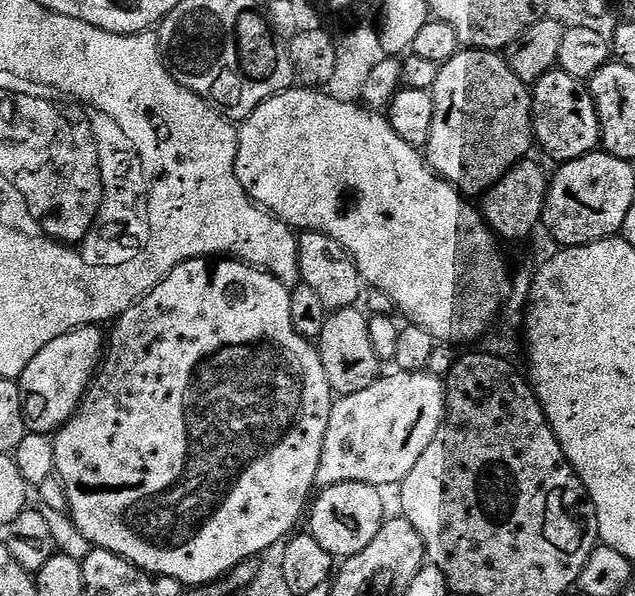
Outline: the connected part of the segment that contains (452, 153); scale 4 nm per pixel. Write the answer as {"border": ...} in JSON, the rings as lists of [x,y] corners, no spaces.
{"border":[[[467,49],[460,51],[457,55],[453,55],[453,59],[449,59],[445,64],[439,66],[439,74],[436,77],[436,83],[430,89],[433,95],[433,131],[429,135],[429,143],[425,150],[425,160],[436,173],[445,181],[450,181],[460,193],[464,195],[482,195],[487,192],[491,186],[496,185],[501,178],[507,174],[512,167],[528,156],[527,153],[533,149],[533,118],[531,115],[531,94],[528,86],[523,84],[521,79],[517,79],[517,75],[513,75],[513,71],[507,66],[506,60],[498,52],[484,51],[481,49]]]}

